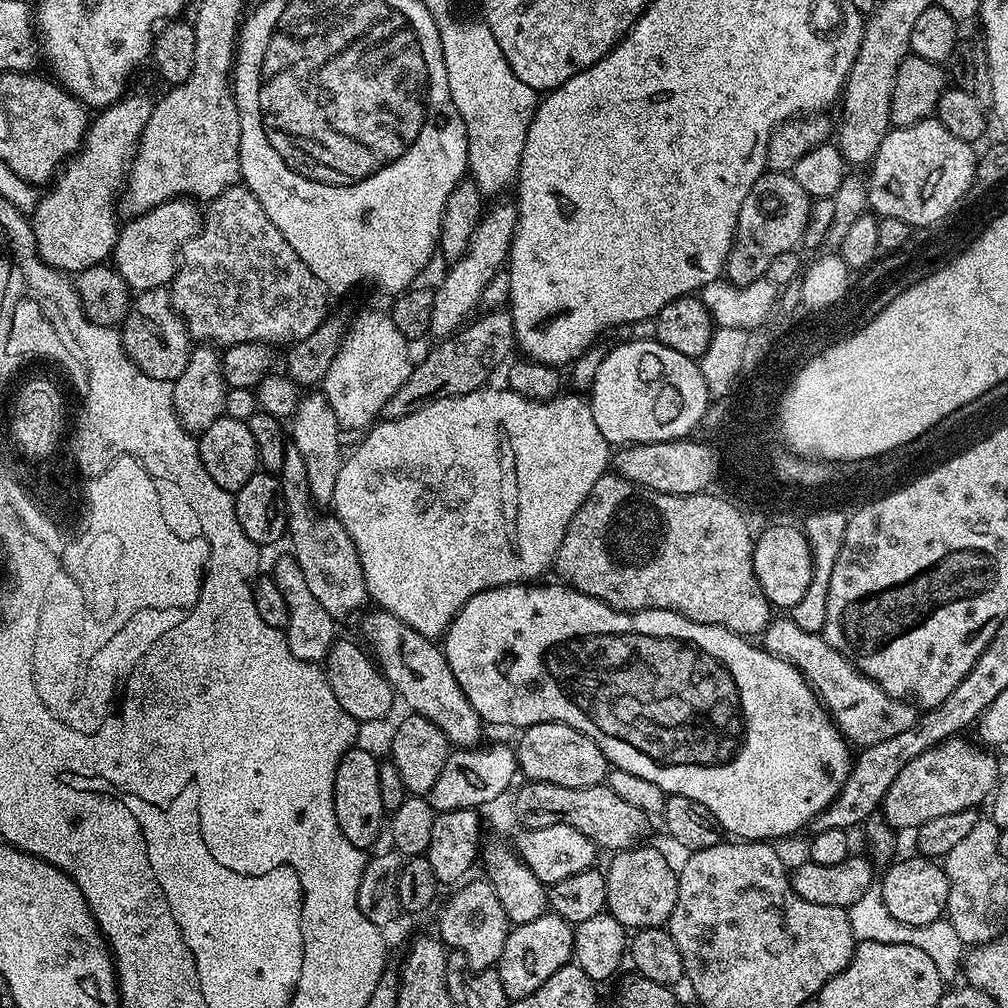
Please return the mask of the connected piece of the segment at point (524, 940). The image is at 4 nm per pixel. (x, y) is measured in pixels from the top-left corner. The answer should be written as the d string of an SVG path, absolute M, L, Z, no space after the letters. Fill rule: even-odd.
M549 910L542 914L542 918L534 918L534 922L522 922L509 931L506 946L502 946L502 958L498 958L494 971L502 982L502 990L509 1001L526 998L526 994L534 994L546 978L550 978L557 970L562 970L572 960L574 950L574 928L567 920Z

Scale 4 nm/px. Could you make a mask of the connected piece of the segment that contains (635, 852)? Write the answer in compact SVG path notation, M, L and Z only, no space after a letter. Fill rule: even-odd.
M646 845L624 849L615 853L610 858L612 860L608 868L605 867L604 870L607 882L607 902L605 907L626 930L663 927L677 902L678 874L675 867L672 868L667 858L660 851Z

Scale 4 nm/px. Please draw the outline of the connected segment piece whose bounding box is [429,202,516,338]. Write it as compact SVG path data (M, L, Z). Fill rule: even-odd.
M515 203L496 204L487 209L480 217L478 226L470 238L467 252L455 261L440 286L434 290L434 307L431 314L429 333L436 338L451 337L466 321L466 316L480 304L482 290L490 282L496 271L507 261L509 248L516 229ZM466 318L466 319L465 319Z

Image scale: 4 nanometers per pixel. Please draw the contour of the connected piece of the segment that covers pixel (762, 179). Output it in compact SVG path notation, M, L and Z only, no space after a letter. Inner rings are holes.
M766 170L750 186L742 210L738 210L736 233L732 239L732 249L728 261L724 263L724 272L731 284L746 286L750 282L767 277L770 262L778 254L793 251L803 241L808 231L808 219L812 213L813 201L798 186L798 182L787 172Z

